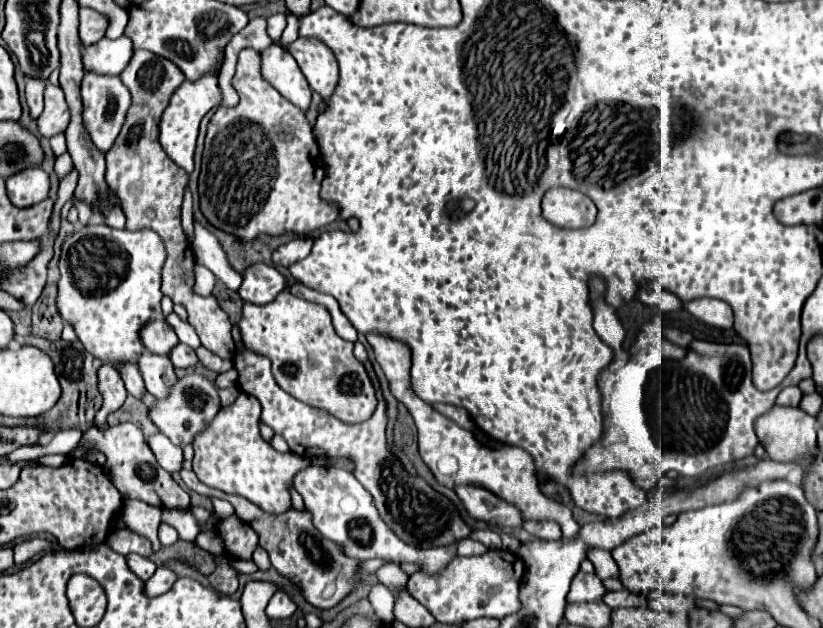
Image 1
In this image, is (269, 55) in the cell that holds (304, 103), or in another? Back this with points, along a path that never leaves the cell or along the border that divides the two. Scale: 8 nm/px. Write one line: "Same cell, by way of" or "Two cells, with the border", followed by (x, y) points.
Same cell, by way of (298, 94)

